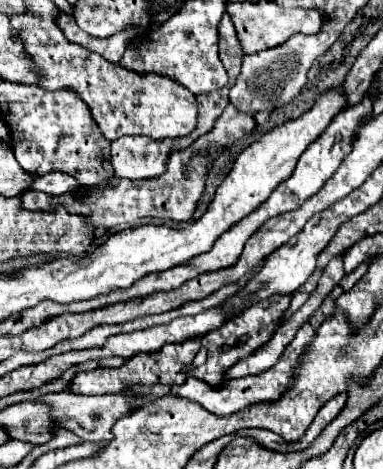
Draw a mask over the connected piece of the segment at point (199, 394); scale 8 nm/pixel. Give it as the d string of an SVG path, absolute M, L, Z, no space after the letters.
M328 297L328 299L324 301L324 307L320 307L320 309L310 317L310 321L308 321L306 325L302 325L302 329L296 333L296 337L294 337L294 341L290 343L290 347L286 347L282 359L278 359L278 363L276 363L270 371L264 371L262 375L254 375L254 377L230 379L230 381L226 381L226 383L222 385L222 389L214 389L214 387L210 387L208 383L202 383L200 379L188 379L186 383L182 383L182 385L178 385L178 387L172 387L172 395L190 399L190 401L194 401L194 403L200 403L204 409L208 409L210 413L220 415L220 417L238 413L238 411L242 411L242 409L246 409L246 407L250 407L250 405L256 405L256 403L278 401L278 399L282 397L282 393L292 387L296 369L298 369L298 359L306 353L306 347L312 343L318 327L332 315L332 307L330 307L330 311L328 311L328 305L330 305L330 303L334 303L332 297Z

